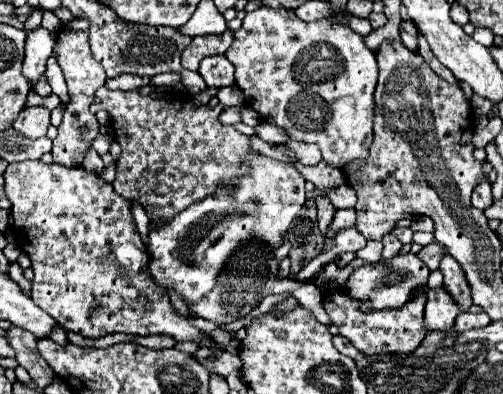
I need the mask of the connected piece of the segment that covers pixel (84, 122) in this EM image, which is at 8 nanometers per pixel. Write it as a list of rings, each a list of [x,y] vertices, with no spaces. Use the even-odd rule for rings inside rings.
[[[61,26],[55,36],[57,36],[57,44],[53,50],[55,50],[57,64],[61,66],[63,74],[65,74],[65,82],[69,88],[69,102],[67,102],[65,112],[63,112],[63,122],[57,128],[59,134],[53,140],[51,154],[53,154],[53,162],[61,162],[69,168],[75,168],[75,166],[81,166],[85,150],[93,144],[93,138],[99,134],[99,122],[97,122],[95,114],[89,112],[89,106],[95,98],[93,92],[105,84],[107,74],[101,68],[101,64],[91,56],[89,32],[71,30],[67,26]]]

